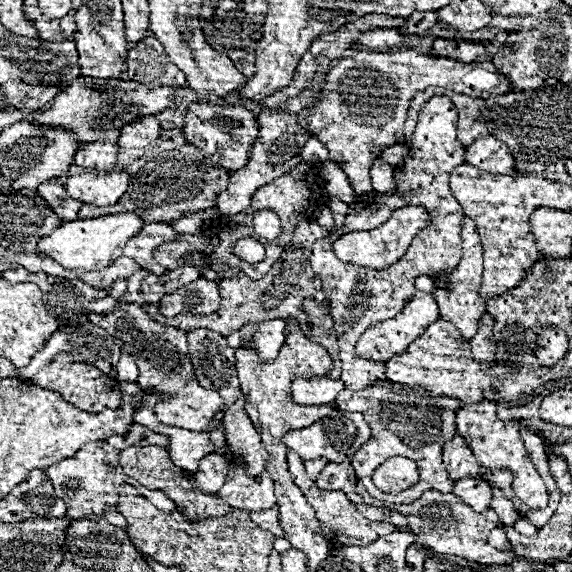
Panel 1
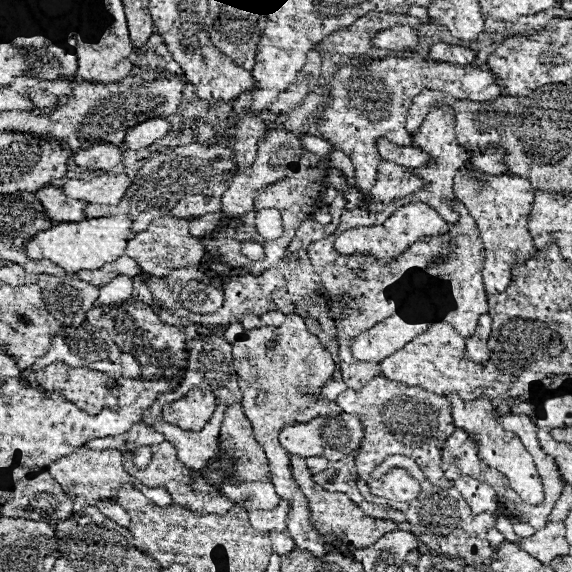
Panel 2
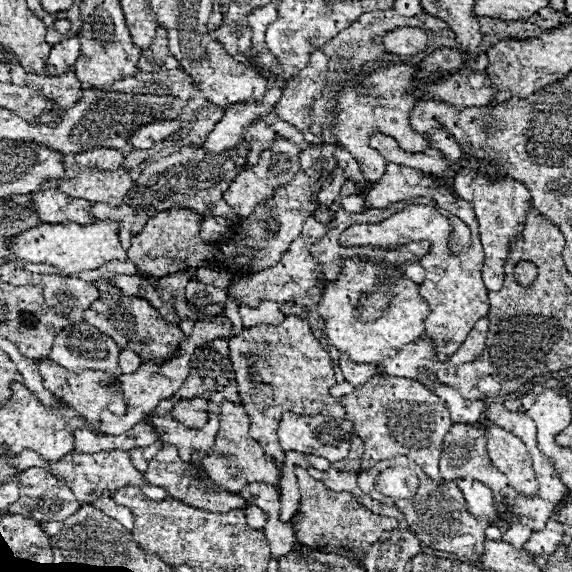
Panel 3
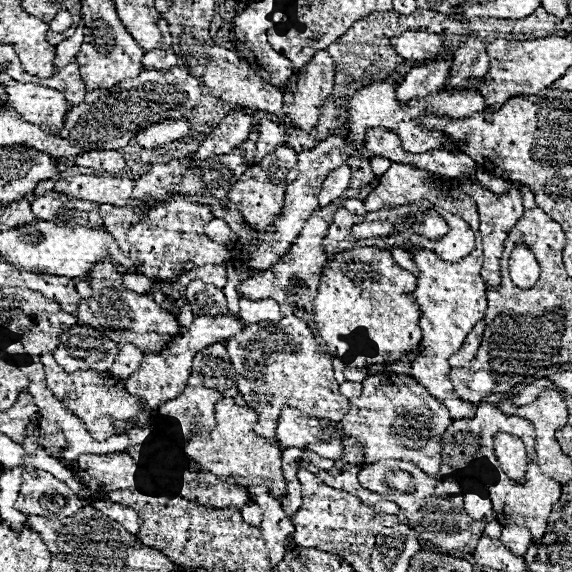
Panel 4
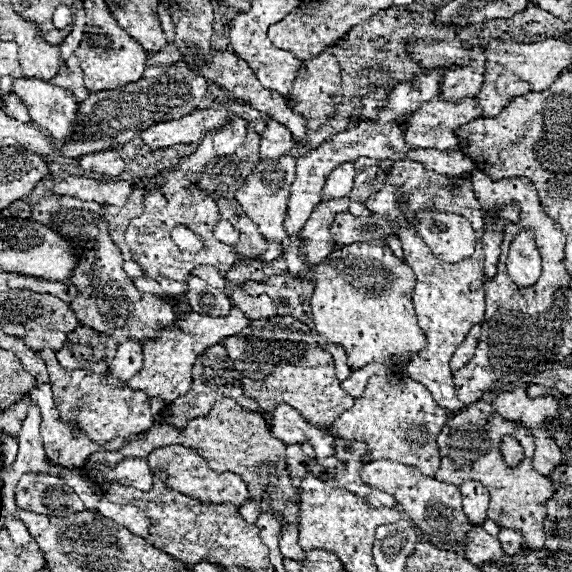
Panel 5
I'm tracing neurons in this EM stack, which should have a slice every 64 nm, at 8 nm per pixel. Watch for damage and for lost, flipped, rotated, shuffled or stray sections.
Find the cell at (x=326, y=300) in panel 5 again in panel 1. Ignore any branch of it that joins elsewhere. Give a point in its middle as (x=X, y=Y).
(x=384, y=340)

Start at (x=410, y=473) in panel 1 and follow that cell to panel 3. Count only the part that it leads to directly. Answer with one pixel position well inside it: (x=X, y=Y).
(x=437, y=515)

